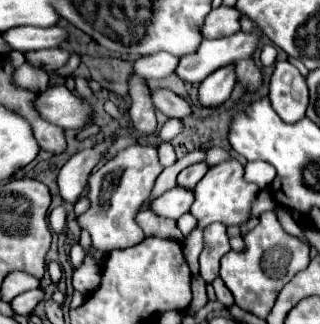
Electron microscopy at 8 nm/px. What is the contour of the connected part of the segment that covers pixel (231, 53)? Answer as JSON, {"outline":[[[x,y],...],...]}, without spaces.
{"outline":[[[254,30],[254,32],[238,32],[226,38],[204,40],[194,54],[180,58],[176,74],[184,82],[200,84],[206,76],[210,76],[218,68],[234,64],[240,58],[252,58],[260,34],[262,34],[260,30]]]}

